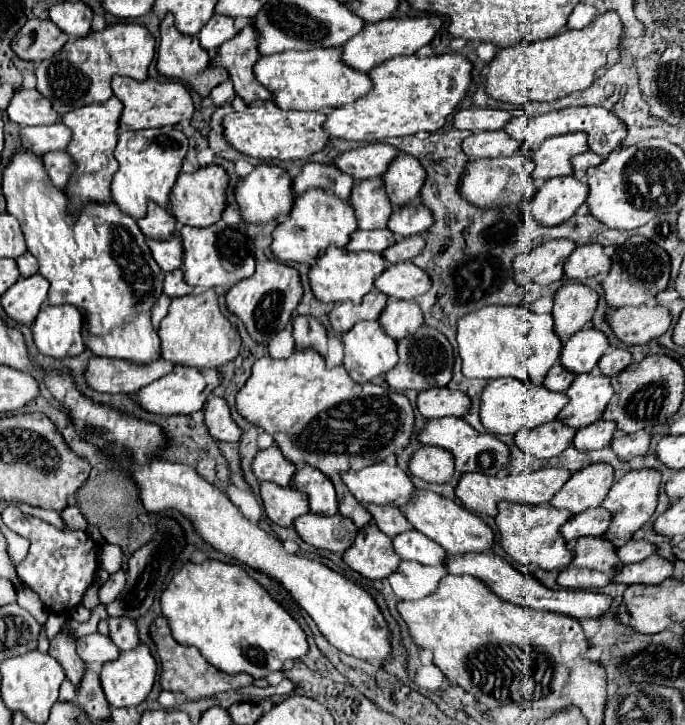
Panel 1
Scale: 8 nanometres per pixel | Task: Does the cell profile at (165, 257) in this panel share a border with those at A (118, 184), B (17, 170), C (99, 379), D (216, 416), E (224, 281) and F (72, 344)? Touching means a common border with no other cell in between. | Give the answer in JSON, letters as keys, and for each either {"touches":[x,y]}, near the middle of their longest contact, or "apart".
{"A":"apart","B":{"touches":[153,257]},"C":"apart","D":"apart","E":{"touches":[181,246]},"F":"apart"}

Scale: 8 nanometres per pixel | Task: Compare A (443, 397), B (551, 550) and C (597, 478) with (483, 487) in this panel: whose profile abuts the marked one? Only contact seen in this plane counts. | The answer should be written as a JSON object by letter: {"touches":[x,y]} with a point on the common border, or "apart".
{"A":"apart","B":{"touches":[517,502]},"C":{"touches":[560,488]}}

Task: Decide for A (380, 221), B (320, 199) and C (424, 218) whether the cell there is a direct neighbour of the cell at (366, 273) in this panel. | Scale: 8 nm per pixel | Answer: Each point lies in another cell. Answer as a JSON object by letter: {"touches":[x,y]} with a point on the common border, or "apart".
{"A":"apart","B":{"touches":[325,251]},"C":"apart"}

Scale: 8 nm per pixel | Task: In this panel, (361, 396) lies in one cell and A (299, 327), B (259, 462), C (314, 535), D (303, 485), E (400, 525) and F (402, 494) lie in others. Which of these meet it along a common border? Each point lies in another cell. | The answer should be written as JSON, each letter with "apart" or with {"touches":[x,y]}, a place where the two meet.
{"A":{"touches":[310,349]},"B":{"touches":[284,456]},"C":{"touches":[350,519]},"D":{"touches":[328,477]},"E":{"touches":[367,512]},"F":{"touches":[356,469]}}

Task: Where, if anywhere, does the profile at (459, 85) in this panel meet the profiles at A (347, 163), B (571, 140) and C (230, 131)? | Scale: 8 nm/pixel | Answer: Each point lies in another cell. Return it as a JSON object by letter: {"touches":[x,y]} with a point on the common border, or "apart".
{"A":{"touches":[372,142]},"B":"apart","C":{"touches":[324,128]}}

